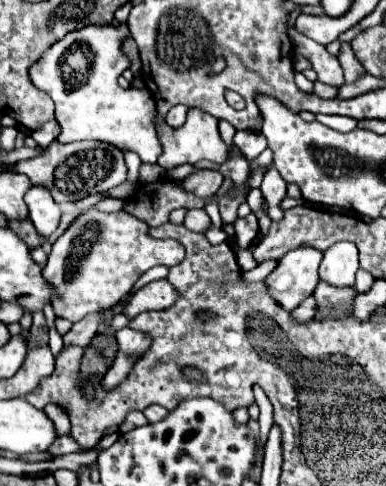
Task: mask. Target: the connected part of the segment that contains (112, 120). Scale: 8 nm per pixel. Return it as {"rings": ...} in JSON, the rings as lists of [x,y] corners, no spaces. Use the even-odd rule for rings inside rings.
{"rings":[[[112,24],[106,26],[84,26],[82,30],[68,32],[68,36],[62,36],[32,64],[30,78],[32,84],[40,90],[44,90],[56,104],[56,120],[62,128],[62,134],[58,136],[60,142],[76,142],[76,140],[98,140],[112,144],[120,148],[122,152],[130,150],[140,156],[142,162],[154,164],[162,152],[162,146],[156,138],[154,128],[154,100],[152,92],[133,87],[127,89],[118,86],[118,76],[130,66],[128,58],[122,54],[120,44],[122,38],[128,34],[128,26],[122,24],[120,28],[114,28]],[[84,42],[90,46],[94,60],[90,64],[90,72],[86,82],[80,86],[74,86],[64,80],[62,76],[62,58],[68,52],[70,44]]]}

